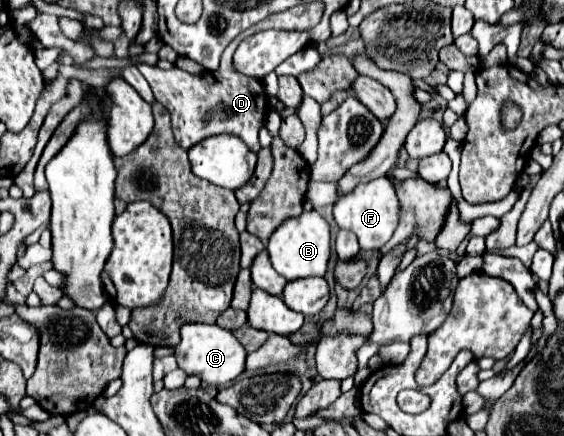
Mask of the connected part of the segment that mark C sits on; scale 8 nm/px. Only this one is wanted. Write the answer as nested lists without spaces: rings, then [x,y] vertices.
[[[189,323],[181,327],[181,343],[175,347],[175,357],[187,375],[197,375],[209,385],[227,385],[245,371],[247,351],[237,341],[237,337],[231,335],[231,331],[221,329],[219,325]]]

